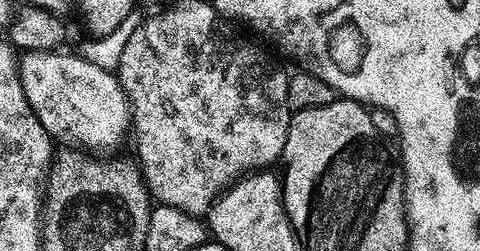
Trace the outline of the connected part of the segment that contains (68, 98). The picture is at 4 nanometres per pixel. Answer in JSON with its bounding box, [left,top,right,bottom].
[19,49,130,149]

